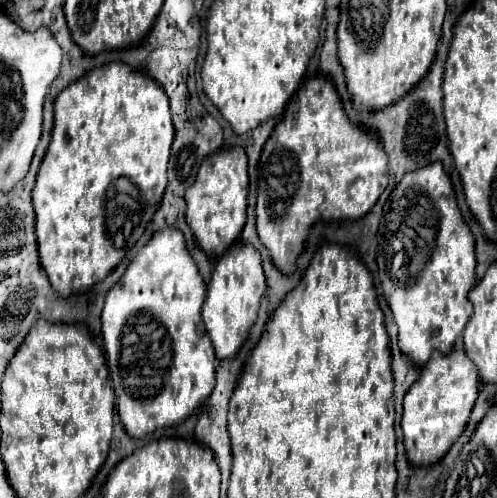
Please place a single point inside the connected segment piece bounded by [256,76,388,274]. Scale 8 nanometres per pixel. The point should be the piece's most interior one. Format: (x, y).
(317, 165)

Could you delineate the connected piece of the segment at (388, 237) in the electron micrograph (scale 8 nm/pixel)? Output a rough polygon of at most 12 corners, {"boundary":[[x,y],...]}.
{"boundary":[[440,162],[384,204],[378,270],[400,350],[448,354],[476,242]]}

